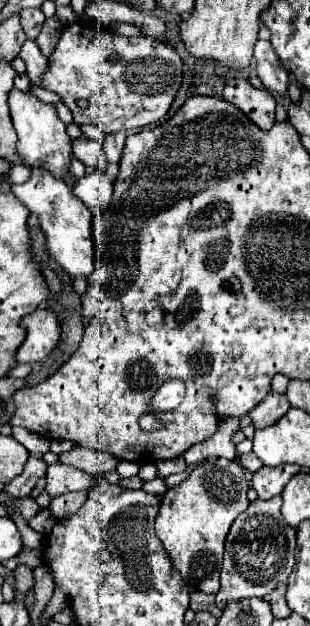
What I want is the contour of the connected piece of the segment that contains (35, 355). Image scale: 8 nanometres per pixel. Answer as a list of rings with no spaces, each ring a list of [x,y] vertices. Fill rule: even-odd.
[[[36,310],[22,318],[24,328],[28,330],[24,344],[16,352],[18,362],[42,362],[60,340],[60,322],[52,310]]]

